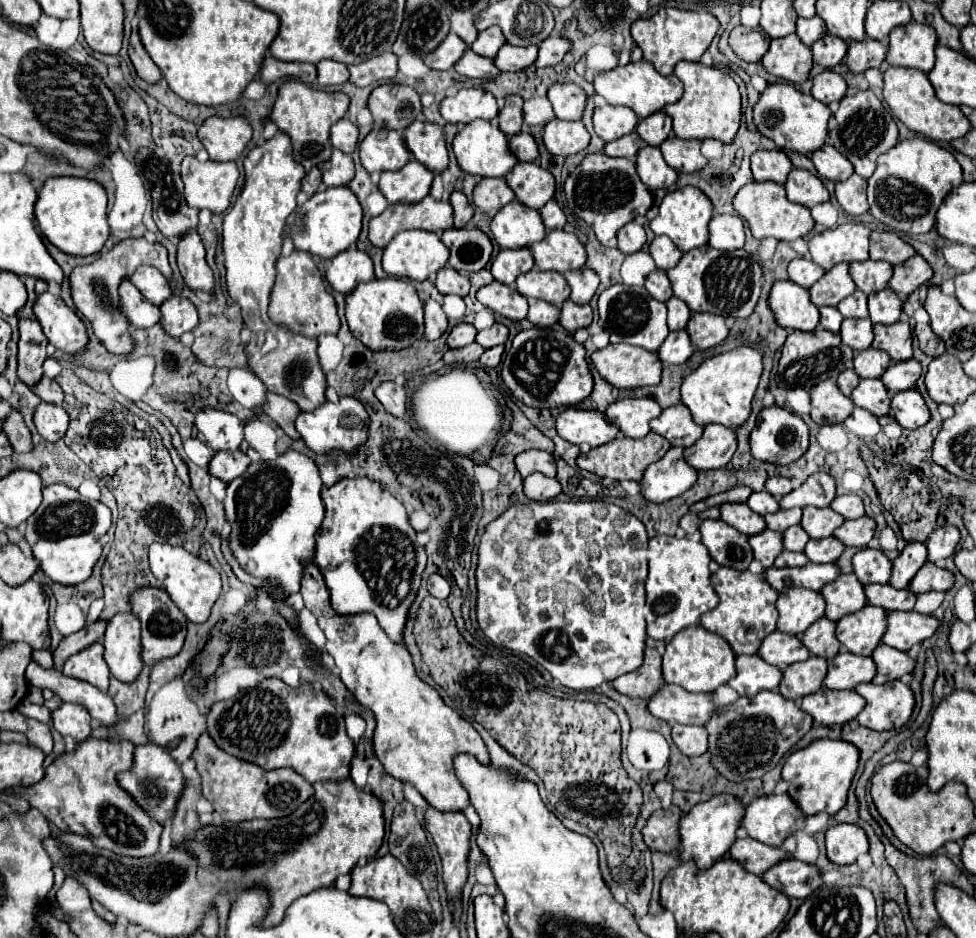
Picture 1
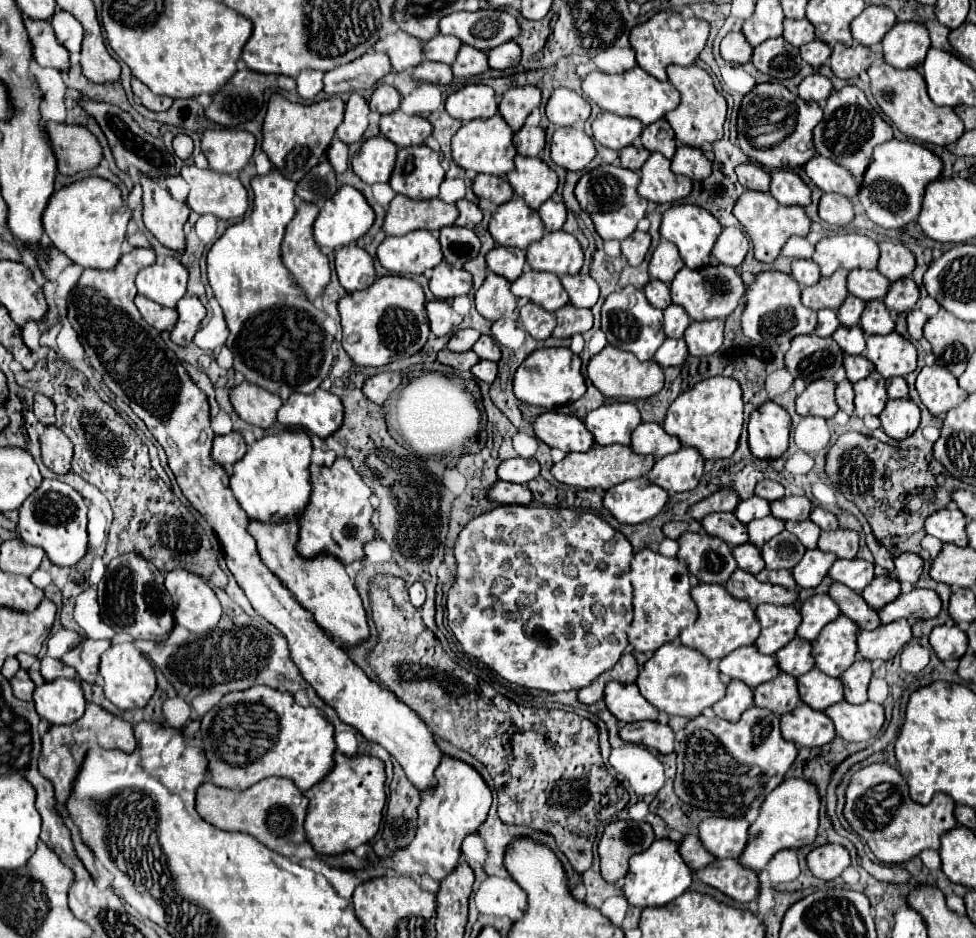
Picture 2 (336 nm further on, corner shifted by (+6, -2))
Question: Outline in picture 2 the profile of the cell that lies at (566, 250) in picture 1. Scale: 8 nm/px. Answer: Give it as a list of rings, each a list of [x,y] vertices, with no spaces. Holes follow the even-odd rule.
[[[558,230],[532,242],[526,248],[526,262],[536,272],[552,272],[556,276],[578,274],[584,262],[584,252],[572,234]]]

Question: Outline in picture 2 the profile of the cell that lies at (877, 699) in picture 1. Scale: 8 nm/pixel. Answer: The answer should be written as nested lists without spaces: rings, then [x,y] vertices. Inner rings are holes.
[[[842,700],[824,712],[832,718],[836,732],[848,742],[868,742],[876,738],[886,720],[884,706],[870,700],[862,704]]]

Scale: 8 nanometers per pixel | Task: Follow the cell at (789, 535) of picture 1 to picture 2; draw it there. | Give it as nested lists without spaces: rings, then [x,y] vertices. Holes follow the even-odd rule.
[[[788,530],[780,532],[768,544],[762,546],[762,558],[768,570],[778,570],[778,568],[792,570],[800,562],[804,552],[806,548],[802,546],[802,542],[798,542],[798,538],[794,538],[794,534],[790,534]]]

